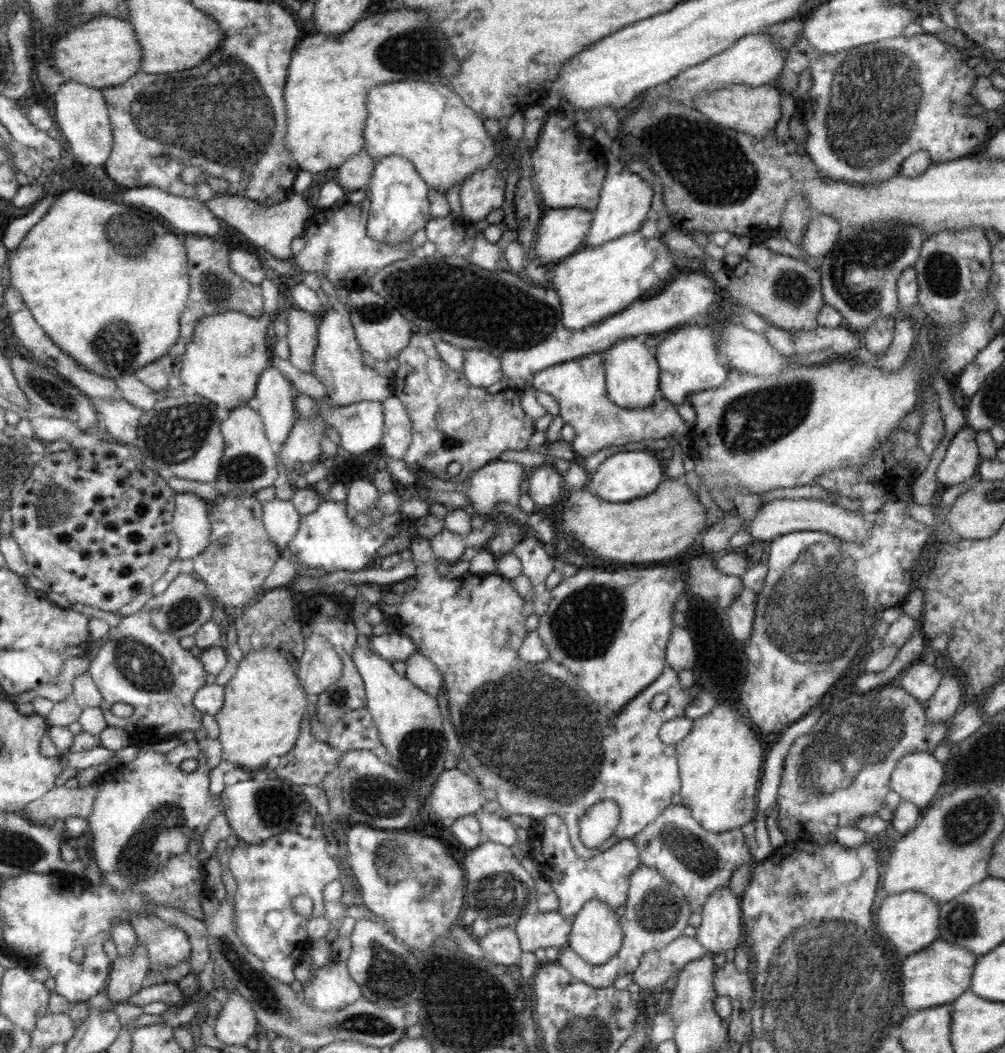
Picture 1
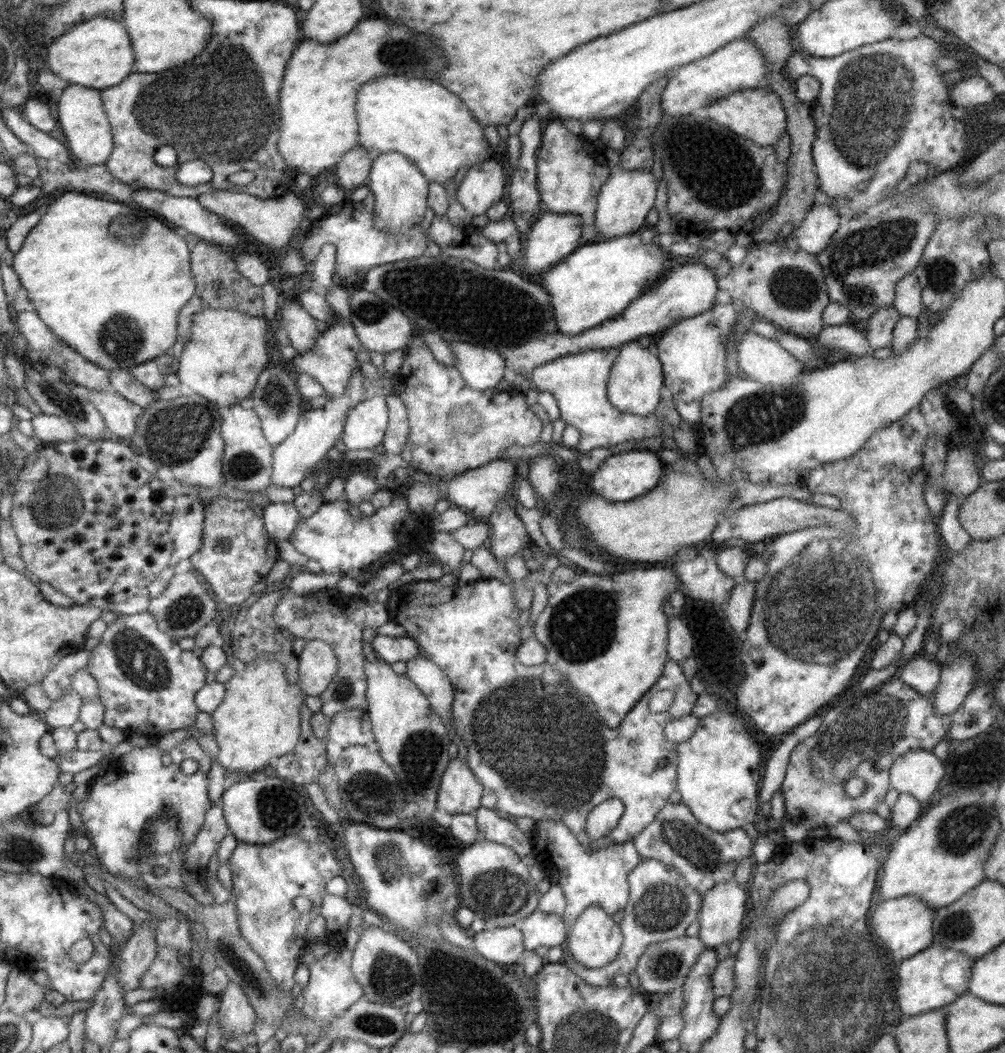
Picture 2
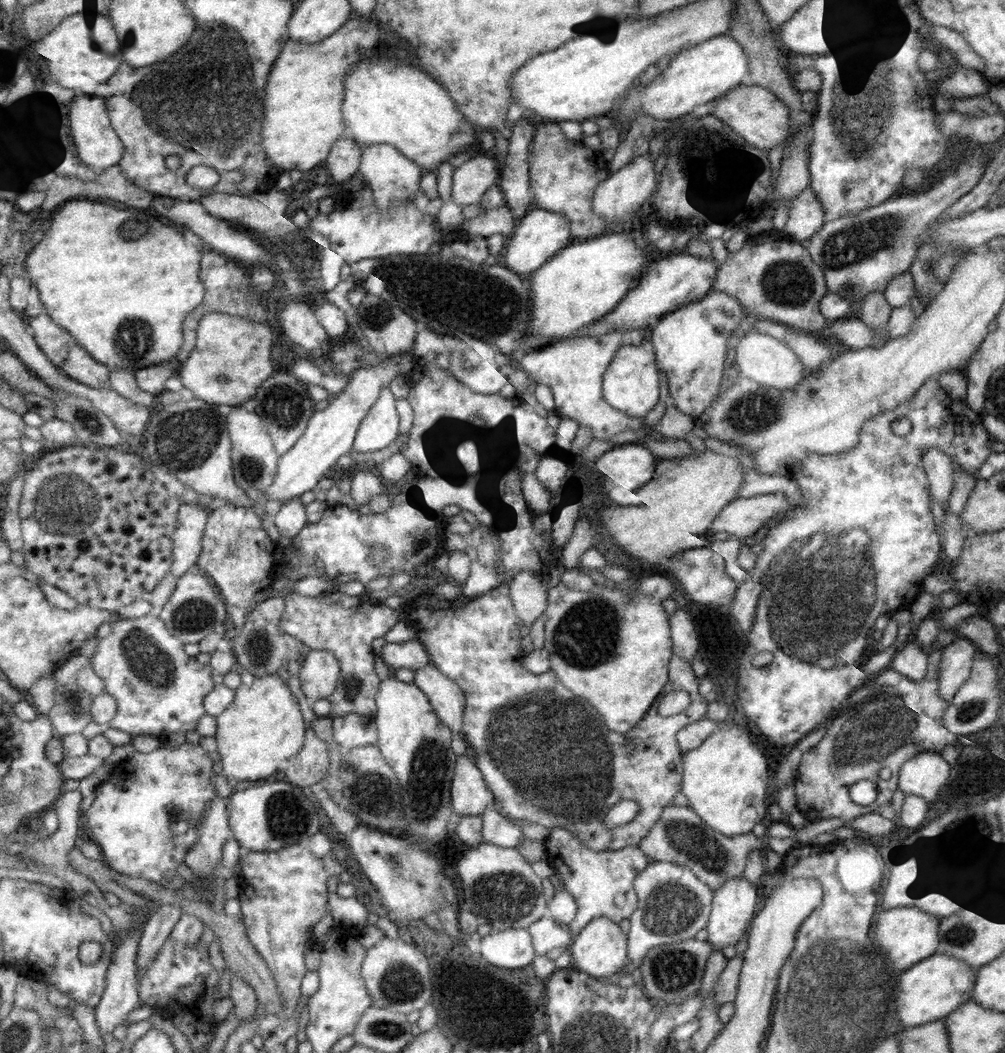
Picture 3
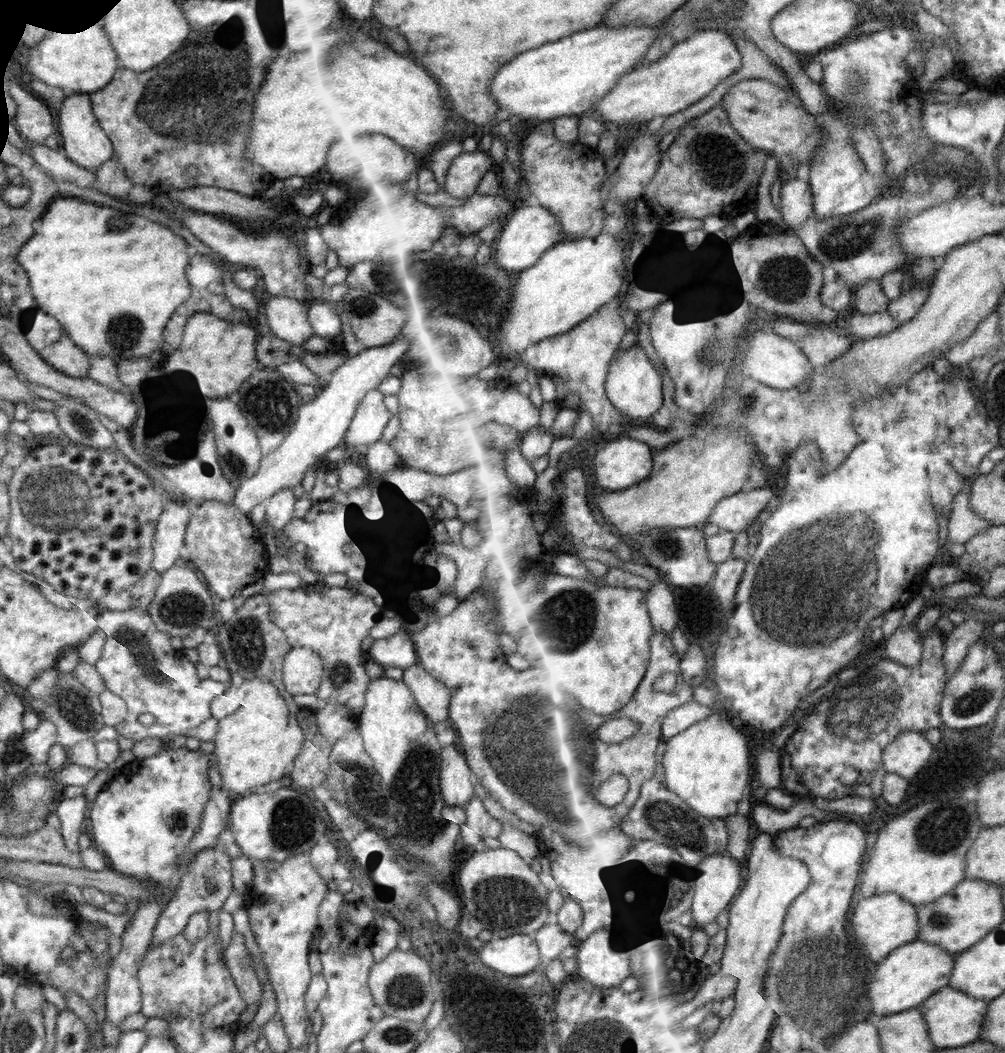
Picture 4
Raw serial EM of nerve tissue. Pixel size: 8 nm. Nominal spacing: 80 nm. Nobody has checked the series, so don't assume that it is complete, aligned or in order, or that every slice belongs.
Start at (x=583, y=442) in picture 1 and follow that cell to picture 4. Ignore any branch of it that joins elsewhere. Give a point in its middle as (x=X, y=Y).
(x=577, y=362)

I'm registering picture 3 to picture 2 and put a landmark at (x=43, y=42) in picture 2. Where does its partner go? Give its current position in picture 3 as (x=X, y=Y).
(x=36, y=37)

